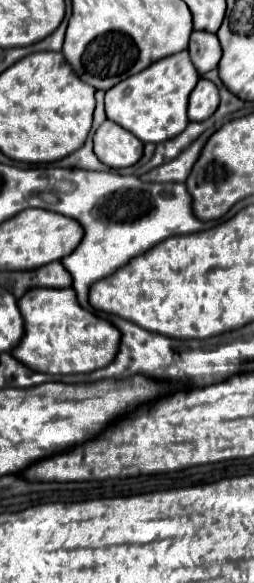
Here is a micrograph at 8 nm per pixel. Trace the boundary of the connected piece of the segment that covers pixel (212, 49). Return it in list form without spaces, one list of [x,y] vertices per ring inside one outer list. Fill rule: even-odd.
[[[193,32],[191,44],[189,44],[191,60],[199,74],[205,74],[213,68],[217,68],[221,60],[221,44],[215,34],[209,32]]]

